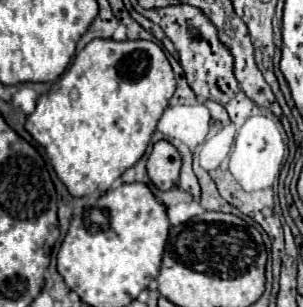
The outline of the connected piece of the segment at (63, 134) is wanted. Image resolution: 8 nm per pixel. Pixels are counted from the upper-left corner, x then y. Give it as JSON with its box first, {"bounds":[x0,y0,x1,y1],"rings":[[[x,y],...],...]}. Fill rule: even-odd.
{"bounds":[26,39,176,197],"rings":[[[92,39],[76,53],[72,65],[62,73],[54,87],[56,91],[40,95],[34,113],[28,115],[26,131],[46,149],[54,171],[66,189],[74,197],[84,197],[94,191],[108,191],[114,179],[144,155],[156,123],[174,95],[176,79],[164,51],[152,41]]]}

